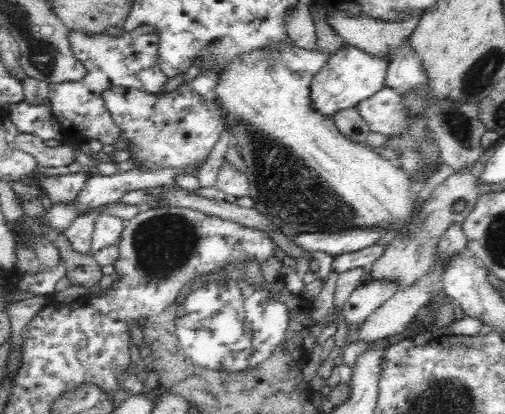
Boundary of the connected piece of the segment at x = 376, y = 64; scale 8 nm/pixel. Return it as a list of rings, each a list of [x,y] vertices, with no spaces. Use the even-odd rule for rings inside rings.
[[[346,45],[330,55],[328,63],[313,77],[309,86],[312,108],[322,116],[332,118],[337,112],[357,107],[384,88],[387,68],[385,59],[365,55],[361,49]]]

